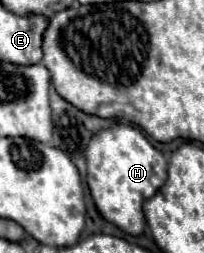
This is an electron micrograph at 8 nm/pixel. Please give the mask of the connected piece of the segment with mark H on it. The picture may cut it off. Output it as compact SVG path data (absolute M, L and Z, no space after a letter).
M117 123L93 135L87 147L87 185L99 213L129 235L141 235L145 227L143 201L153 197L167 179L167 161L145 135L129 125Z

